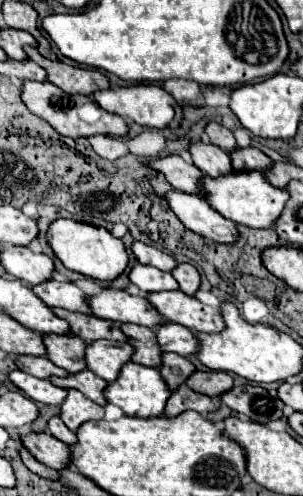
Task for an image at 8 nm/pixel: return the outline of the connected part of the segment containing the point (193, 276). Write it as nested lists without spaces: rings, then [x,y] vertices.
[[[178,264],[172,270],[172,276],[178,282],[180,290],[184,294],[188,294],[188,296],[192,296],[198,290],[198,286],[200,286],[200,274],[198,274],[198,270],[192,264]]]

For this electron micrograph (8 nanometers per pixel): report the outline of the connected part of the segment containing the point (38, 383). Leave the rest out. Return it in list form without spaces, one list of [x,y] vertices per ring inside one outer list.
[[[12,370],[8,374],[10,382],[14,386],[18,386],[28,398],[32,398],[34,402],[42,402],[42,404],[56,404],[60,406],[66,398],[66,390],[58,388],[54,384],[50,384],[48,380],[42,378],[34,378],[22,370]]]

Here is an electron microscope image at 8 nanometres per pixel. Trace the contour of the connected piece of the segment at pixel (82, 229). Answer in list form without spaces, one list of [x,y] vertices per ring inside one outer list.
[[[58,218],[48,226],[48,234],[50,234],[48,238],[50,248],[60,258],[60,262],[72,272],[78,272],[96,280],[114,280],[128,266],[128,254],[122,240],[112,236],[112,232],[108,232],[106,228],[100,228],[100,226],[96,228],[84,222]]]

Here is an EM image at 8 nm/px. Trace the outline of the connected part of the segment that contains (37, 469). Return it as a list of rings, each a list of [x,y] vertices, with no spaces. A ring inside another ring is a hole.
[[[20,444],[18,446],[18,450],[20,450],[20,456],[22,456],[22,460],[24,460],[24,464],[34,472],[34,474],[38,474],[38,476],[42,476],[42,478],[52,478],[52,480],[60,480],[60,476],[58,476],[58,472],[48,472],[48,468],[44,466],[44,464],[40,464],[38,460],[32,460],[32,456],[28,454],[28,450]]]

